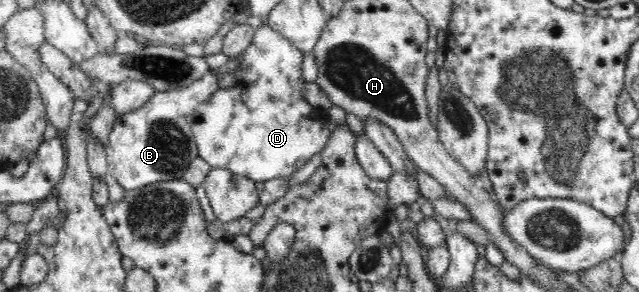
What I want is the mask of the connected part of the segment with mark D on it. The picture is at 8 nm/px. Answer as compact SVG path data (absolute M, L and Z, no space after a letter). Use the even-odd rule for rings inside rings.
M268 24L256 28L249 48L239 60L233 76L235 84L227 90L217 90L208 100L194 110L192 131L198 147L198 156L212 168L230 170L257 182L274 178L290 177L307 160L315 158L327 145L332 134L327 123L311 117L313 107L304 100L306 82L303 79L304 54Z

